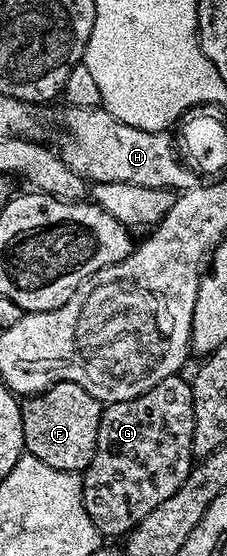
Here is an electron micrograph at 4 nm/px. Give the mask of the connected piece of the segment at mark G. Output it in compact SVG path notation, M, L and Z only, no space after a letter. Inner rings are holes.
M177 374L170 378L162 378L162 382L158 382L158 386L154 386L150 390L146 390L138 398L130 398L126 402L118 402L117 404L109 404L101 411L100 425L98 426L98 442L94 450L94 458L90 462L90 466L82 474L84 485L82 486L82 498L86 506L86 514L90 514L90 522L94 522L94 526L99 530L101 537L120 536L132 531L138 522L142 522L142 518L146 518L146 514L150 514L150 510L154 510L154 506L162 506L162 502L166 502L166 498L170 498L170 494L174 494L178 490L178 486L182 486L182 482L186 482L186 478L192 472L194 457L192 454L192 439L194 438L194 406L192 405L192 386L187 379L183 380L183 375Z

